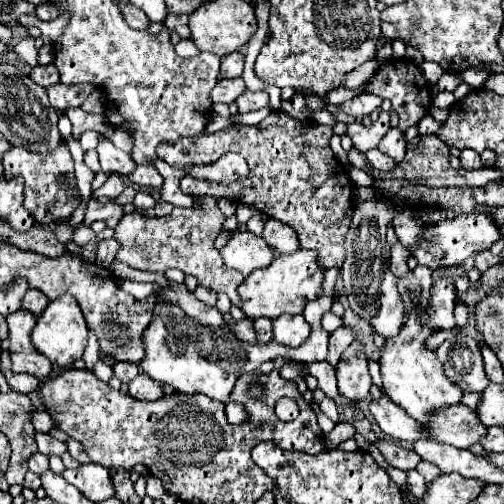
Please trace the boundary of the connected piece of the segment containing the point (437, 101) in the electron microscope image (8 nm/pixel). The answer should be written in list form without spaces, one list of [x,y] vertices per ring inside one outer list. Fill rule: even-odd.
[[[440,92],[435,95],[431,102],[431,107],[443,109],[449,108],[455,103],[456,98],[452,92]]]

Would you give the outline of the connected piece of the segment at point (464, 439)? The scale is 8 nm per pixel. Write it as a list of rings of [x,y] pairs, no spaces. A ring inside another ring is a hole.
[[[465,405],[437,411],[427,429],[437,443],[447,443],[459,449],[471,449],[471,445],[481,443],[481,439],[487,437],[487,427],[477,419],[477,411]]]

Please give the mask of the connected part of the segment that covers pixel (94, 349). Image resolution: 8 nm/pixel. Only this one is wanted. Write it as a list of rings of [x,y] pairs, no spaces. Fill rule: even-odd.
[[[89,328],[88,345],[85,348],[83,354],[83,360],[85,361],[86,368],[88,370],[90,371],[93,370],[95,363],[97,363],[97,361],[100,359],[99,353],[100,353],[99,343],[97,341],[95,331]]]

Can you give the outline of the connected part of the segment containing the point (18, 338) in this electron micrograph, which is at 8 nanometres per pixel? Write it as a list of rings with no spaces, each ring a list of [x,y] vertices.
[[[15,311],[7,317],[9,323],[9,355],[11,369],[15,373],[29,373],[37,379],[47,379],[51,373],[51,363],[41,355],[31,343],[31,331],[35,327],[35,315],[29,311]]]

